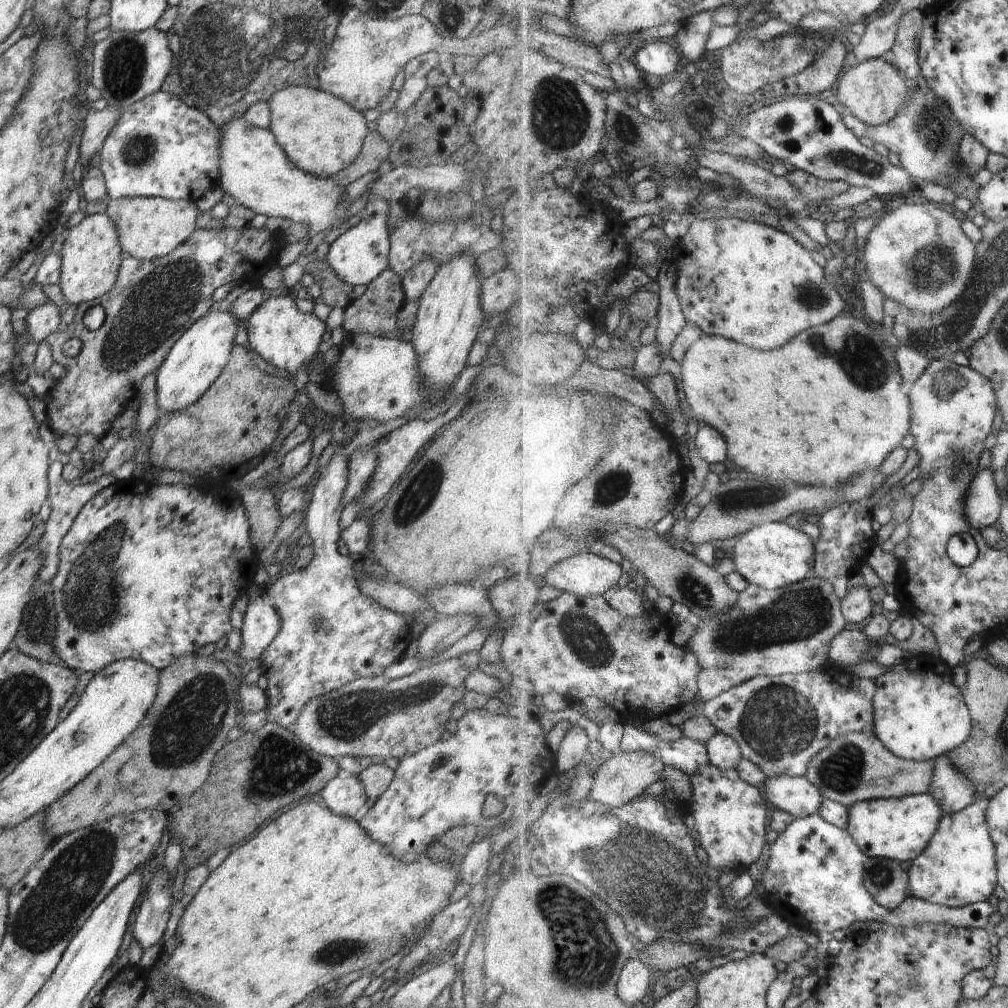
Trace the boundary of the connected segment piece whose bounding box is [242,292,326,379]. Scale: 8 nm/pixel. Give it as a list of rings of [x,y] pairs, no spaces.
[[[284,292],[264,300],[242,323],[248,333],[251,350],[255,350],[268,364],[282,370],[284,378],[288,379],[292,379],[296,373],[299,374],[318,355],[326,328],[313,313],[300,312],[292,298]]]

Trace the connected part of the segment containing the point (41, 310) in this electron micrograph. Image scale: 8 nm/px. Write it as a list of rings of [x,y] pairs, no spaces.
[[[54,303],[44,304],[30,311],[26,322],[28,327],[25,332],[38,344],[42,344],[48,336],[63,328],[59,311]]]

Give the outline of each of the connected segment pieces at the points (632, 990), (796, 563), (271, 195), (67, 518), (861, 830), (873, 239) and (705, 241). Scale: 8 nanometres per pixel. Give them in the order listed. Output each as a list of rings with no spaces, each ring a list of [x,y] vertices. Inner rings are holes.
[[[635,956],[631,958],[627,968],[623,971],[620,982],[619,994],[624,1000],[636,1004],[648,996],[650,984],[652,984],[651,971],[642,958]]]
[[[783,521],[755,525],[740,537],[732,551],[737,571],[763,590],[777,590],[814,578],[816,552],[816,542],[799,525],[788,526]]]
[[[241,117],[230,120],[219,128],[221,134],[220,183],[224,193],[236,199],[241,206],[247,207],[255,215],[288,218],[293,223],[306,224],[310,238],[324,230],[333,231],[349,220],[345,215],[345,188],[332,178],[322,179],[298,169],[276,144],[268,129],[249,126]]]
[[[59,460],[52,462],[52,464],[49,465],[49,494],[47,502],[51,507],[51,514],[46,521],[46,530],[44,530],[44,535],[38,544],[39,550],[45,556],[41,572],[39,573],[39,580],[50,586],[59,570],[59,547],[61,546],[61,541],[68,533],[68,530],[72,527],[76,516],[80,513],[80,510],[84,507],[86,502],[89,502],[97,493],[100,493],[105,488],[110,487],[116,481],[113,474],[104,474],[99,480],[96,480],[91,484],[72,486],[72,484],[69,484],[66,480],[64,480],[64,478],[62,478],[62,471],[63,465],[59,462]]]
[[[931,793],[902,799],[877,799],[856,804],[851,809],[849,832],[859,842],[867,857],[883,857],[901,862],[915,862],[931,846],[946,814]]]
[[[904,203],[900,208],[883,214],[868,235],[865,262],[874,283],[887,298],[899,301],[912,311],[934,315],[952,307],[966,292],[976,267],[978,244],[974,244],[962,228],[962,220],[954,210],[938,204]]]
[[[734,216],[727,218],[695,218],[689,233],[677,242],[669,259],[677,266],[677,292],[687,320],[698,325],[704,335],[721,335],[760,350],[776,350],[792,342],[800,332],[820,324],[832,323],[852,310],[821,266],[798,240],[772,226],[746,221]]]

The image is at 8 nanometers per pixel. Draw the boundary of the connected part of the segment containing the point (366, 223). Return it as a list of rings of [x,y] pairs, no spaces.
[[[374,197],[367,202],[362,212],[358,212],[361,220],[331,243],[326,262],[334,269],[336,275],[344,283],[355,287],[371,284],[382,272],[388,269],[391,243],[387,217],[389,205],[384,198]]]

